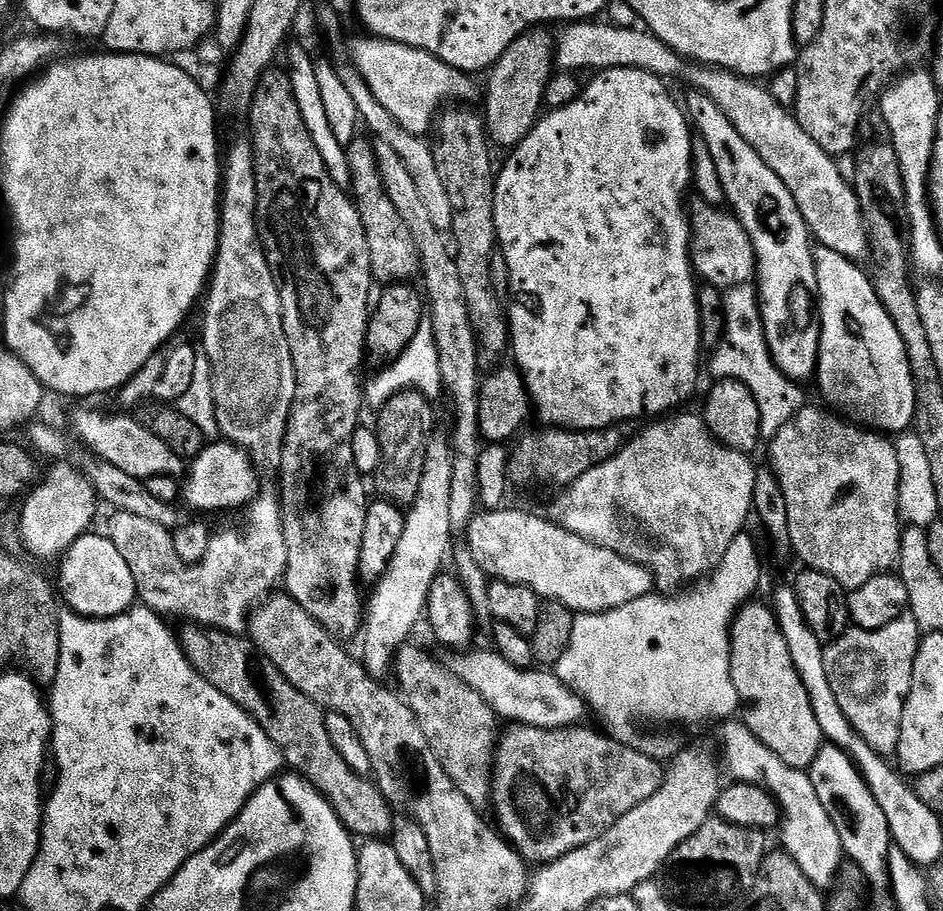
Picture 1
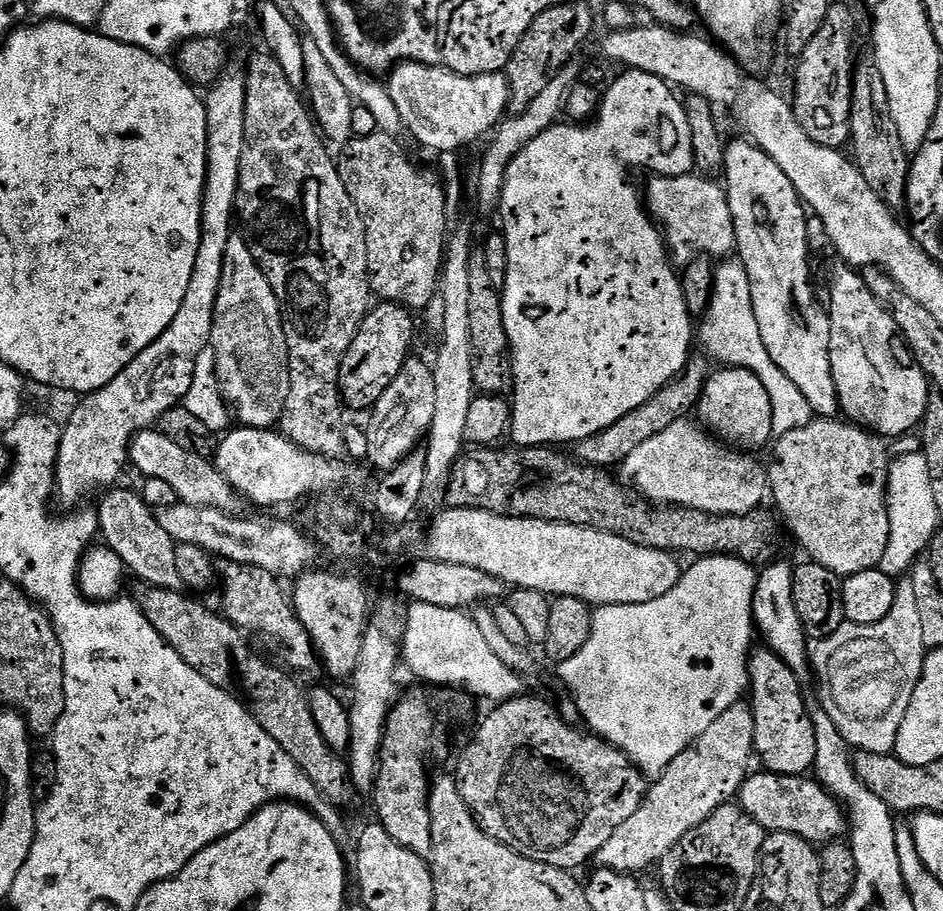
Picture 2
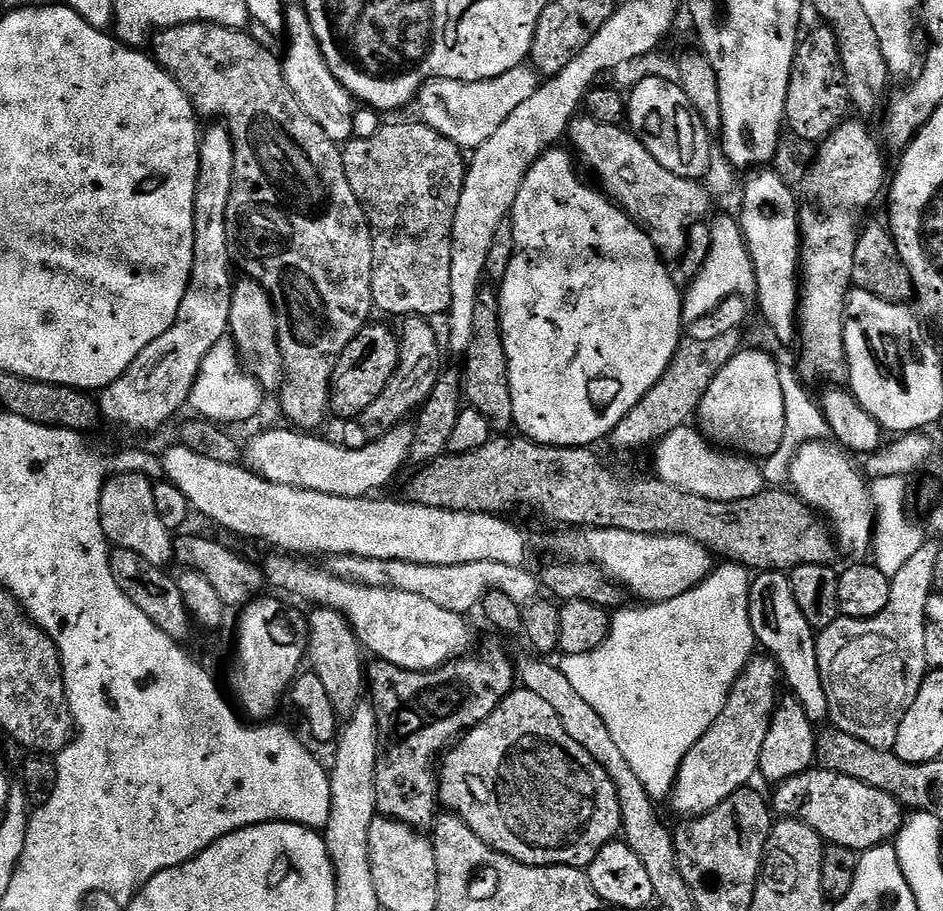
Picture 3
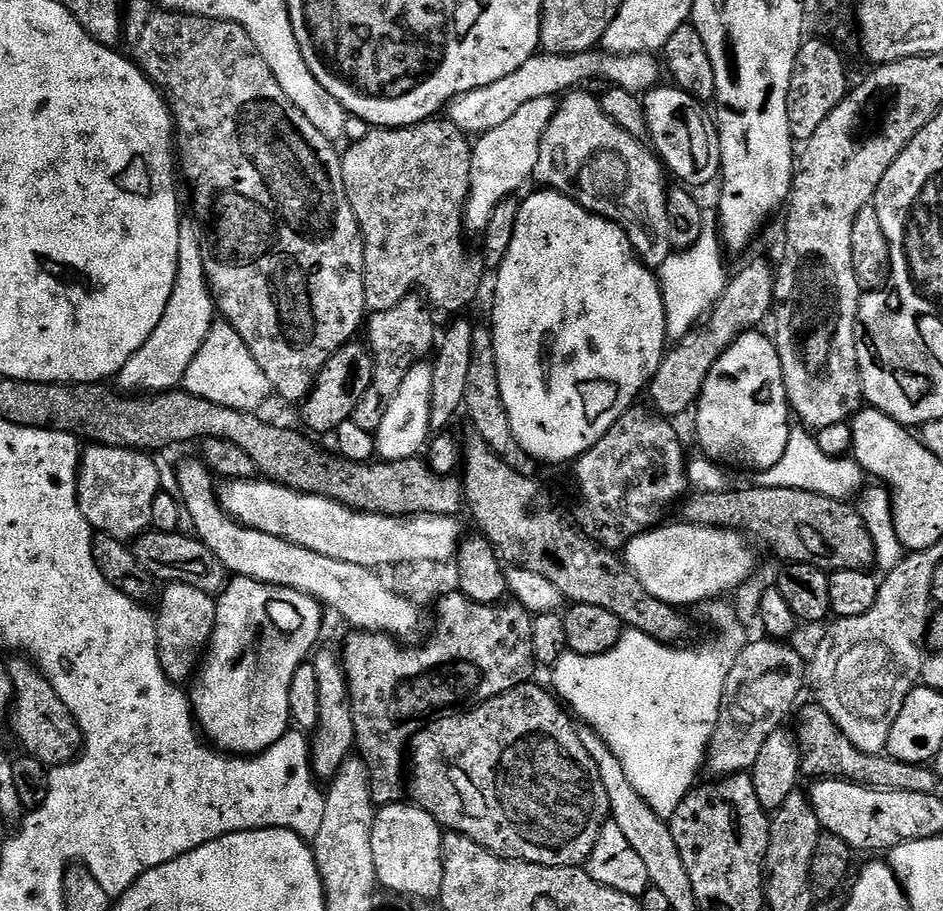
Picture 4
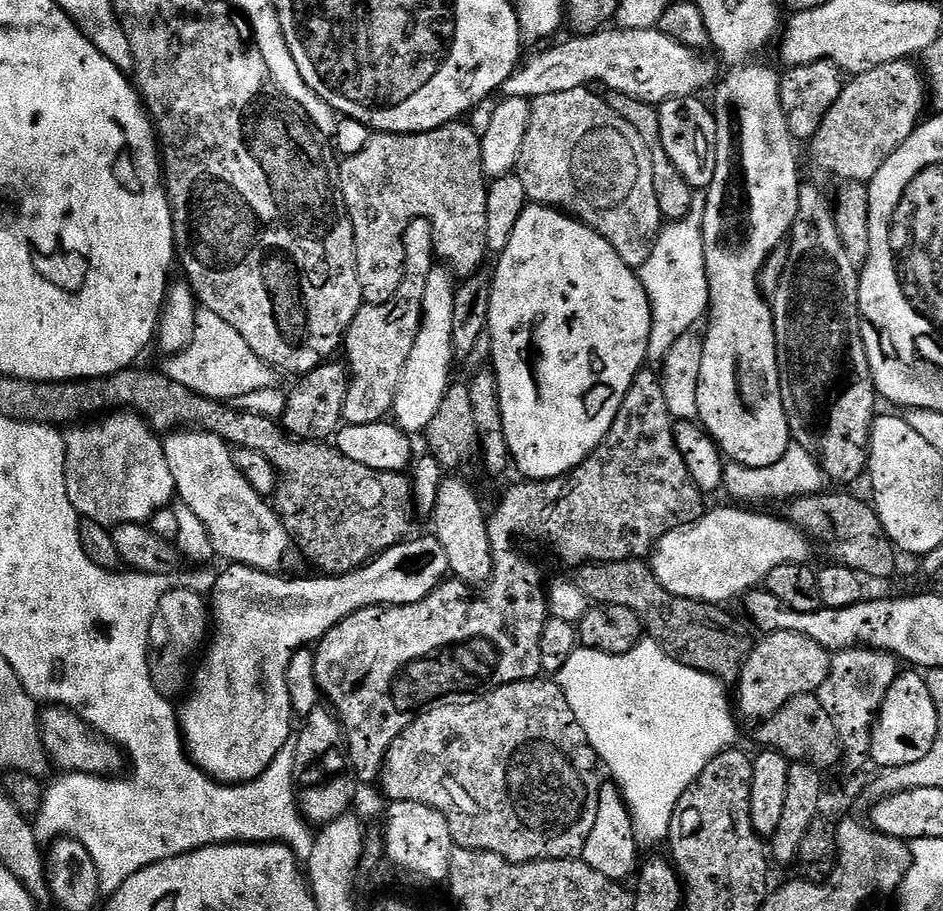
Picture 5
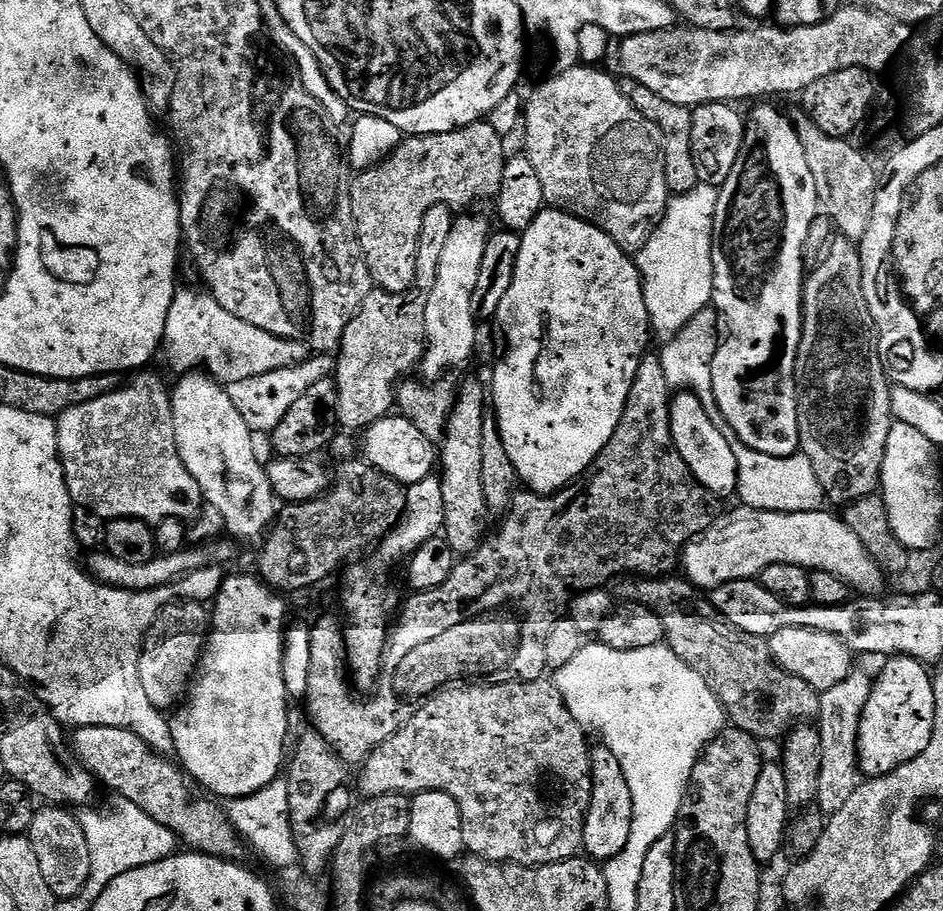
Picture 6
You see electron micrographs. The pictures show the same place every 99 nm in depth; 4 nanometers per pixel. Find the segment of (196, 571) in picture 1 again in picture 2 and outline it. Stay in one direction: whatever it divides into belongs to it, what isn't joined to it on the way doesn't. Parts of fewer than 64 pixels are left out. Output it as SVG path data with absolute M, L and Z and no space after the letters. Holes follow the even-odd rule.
M121 486L103 493L104 501L98 504L98 532L103 543L121 559L125 569L136 575L137 581L159 588L179 589L178 566L174 566L176 541L162 530L157 513L149 508L141 493L127 492Z

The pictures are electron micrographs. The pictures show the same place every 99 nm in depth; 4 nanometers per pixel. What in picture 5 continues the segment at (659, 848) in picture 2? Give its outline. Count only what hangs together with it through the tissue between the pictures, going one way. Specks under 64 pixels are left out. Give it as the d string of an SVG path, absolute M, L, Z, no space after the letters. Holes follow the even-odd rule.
M770 632L760 639L753 643L752 652L740 671L740 678L734 684L735 711L751 722L769 720L775 712L782 710L782 706L786 706L786 702L819 693L832 665L832 656L818 646L814 638L793 632Z

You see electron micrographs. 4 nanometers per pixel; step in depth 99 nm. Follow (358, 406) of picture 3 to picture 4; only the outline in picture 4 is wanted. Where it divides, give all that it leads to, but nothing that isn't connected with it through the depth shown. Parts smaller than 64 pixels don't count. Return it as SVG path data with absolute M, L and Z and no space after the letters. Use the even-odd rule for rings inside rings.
M356 343L343 344L326 362L326 366L322 366L322 370L312 383L312 392L302 404L305 424L303 427L309 433L335 433L336 428L342 426L342 422L352 419L358 402L362 402L362 398L374 378L374 362L372 361L372 350L367 343Z

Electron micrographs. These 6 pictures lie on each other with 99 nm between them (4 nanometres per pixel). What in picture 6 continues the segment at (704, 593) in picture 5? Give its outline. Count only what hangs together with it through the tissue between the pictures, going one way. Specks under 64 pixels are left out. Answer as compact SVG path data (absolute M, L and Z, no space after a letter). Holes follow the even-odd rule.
M736 506L733 512L725 516L717 515L712 525L706 531L689 541L682 553L682 570L689 584L700 590L711 590L722 586L726 582L735 580L751 580L759 577L766 566L775 564L793 564L817 572L826 570L842 582L848 584L849 589L856 594L880 594L885 591L885 573L873 562L869 556L866 546L843 519L831 516L827 510L819 512L760 512L756 508L745 508Z

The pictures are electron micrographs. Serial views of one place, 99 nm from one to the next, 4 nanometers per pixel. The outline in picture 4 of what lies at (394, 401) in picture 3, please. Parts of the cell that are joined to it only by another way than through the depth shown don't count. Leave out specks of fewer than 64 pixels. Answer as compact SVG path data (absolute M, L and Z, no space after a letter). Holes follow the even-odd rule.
M408 295L390 310L373 312L367 317L366 343L372 350L374 378L362 402L358 402L351 419L367 432L375 433L376 429L382 426L382 418L386 418L386 410L390 410L390 402L394 402L394 394L398 394L398 386L402 386L402 378L406 378L406 374L413 366L427 361L437 343L438 331L436 332L436 324L432 321L433 309L427 303L424 305L417 296Z

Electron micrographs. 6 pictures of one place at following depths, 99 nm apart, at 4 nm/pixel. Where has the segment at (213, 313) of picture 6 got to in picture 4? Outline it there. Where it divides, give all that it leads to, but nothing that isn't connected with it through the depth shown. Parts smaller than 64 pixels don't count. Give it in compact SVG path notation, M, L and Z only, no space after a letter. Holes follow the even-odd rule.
M224 320L213 325L202 349L195 355L190 369L184 375L182 386L196 397L243 412L259 411L259 407L273 395L272 383L258 362L254 361L245 340Z

